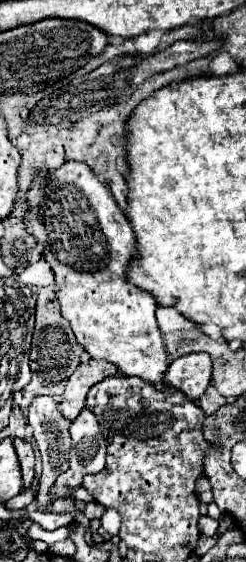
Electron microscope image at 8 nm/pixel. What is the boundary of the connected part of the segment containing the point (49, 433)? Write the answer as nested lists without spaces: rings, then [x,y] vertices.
[[[39,396],[33,400],[31,408],[29,408],[29,424],[33,428],[33,438],[37,442],[37,448],[41,452],[41,460],[43,460],[43,474],[41,474],[41,482],[39,482],[39,494],[37,494],[37,506],[39,510],[55,512],[55,513],[71,513],[77,518],[77,522],[85,528],[90,528],[90,520],[73,506],[73,500],[59,500],[59,498],[51,498],[49,490],[53,486],[53,482],[57,480],[57,476],[67,470],[67,462],[69,462],[69,450],[71,450],[71,436],[69,436],[69,426],[71,420],[67,420],[65,416],[61,416],[61,412],[57,410],[57,402],[51,396]]]

